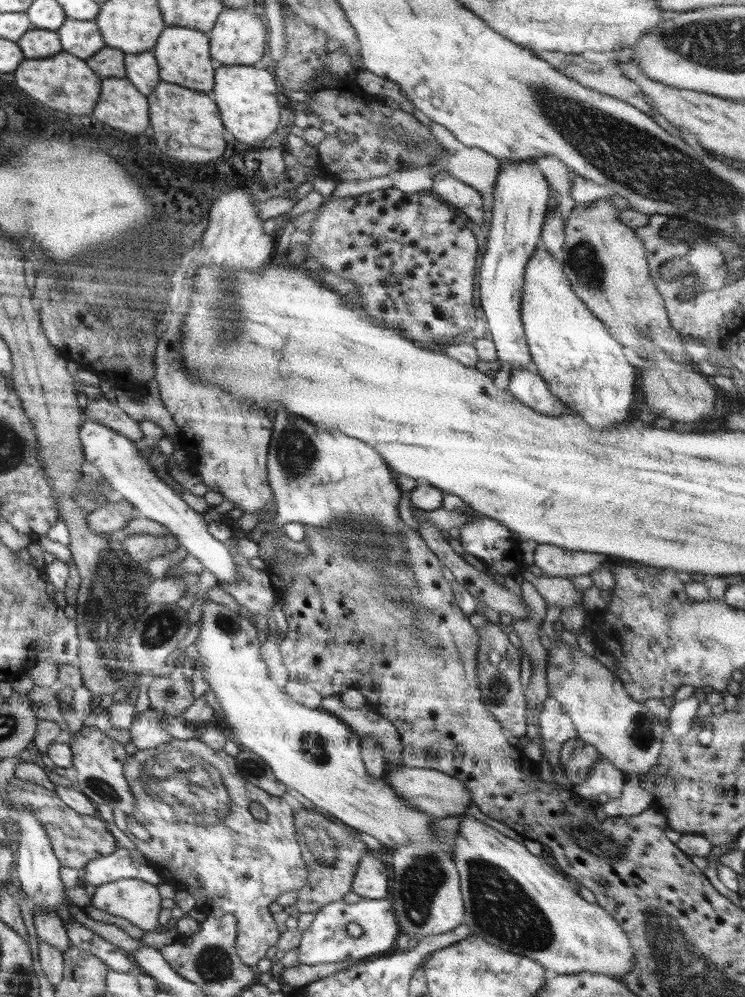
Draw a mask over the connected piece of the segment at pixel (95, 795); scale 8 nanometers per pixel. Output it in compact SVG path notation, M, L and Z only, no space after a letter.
M82 727L67 742L73 752L73 766L77 770L78 788L98 807L110 806L112 810L122 810L126 815L135 812L135 798L124 776L124 761L127 753L124 745L117 740L103 735L101 730Z

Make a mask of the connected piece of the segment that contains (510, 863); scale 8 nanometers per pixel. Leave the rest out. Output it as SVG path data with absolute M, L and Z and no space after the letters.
M465 812L454 817L458 817L461 823L453 842L452 859L460 875L465 909L463 924L472 930L474 936L484 936L488 944L500 950L534 960L546 970L545 978L550 980L556 975L583 971L618 979L634 969L633 948L622 927L598 904L583 900L577 894L573 881L544 864L544 859L530 853L523 843L506 837L471 814Z

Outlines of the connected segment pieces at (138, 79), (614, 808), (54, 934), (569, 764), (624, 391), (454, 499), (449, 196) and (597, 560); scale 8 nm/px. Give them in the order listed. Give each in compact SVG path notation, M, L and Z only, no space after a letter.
M152 50L136 54L126 53L125 70L127 80L130 80L144 96L151 94L160 80L155 53Z
M629 783L622 787L620 798L601 804L604 814L611 817L636 816L644 812L656 800L657 789L647 792L638 784Z
M34 910L34 925L38 942L54 946L61 955L70 950L72 942L67 936L63 921L51 910Z
M578 737L567 740L559 753L565 774L574 786L584 782L591 766L601 756L596 747Z
M537 247L527 262L523 279L525 283L519 313L531 361L537 366L537 374L548 383L549 391L569 408L570 413L582 416L588 426L612 428L627 422L632 412L637 368L628 363L622 353L623 344L609 333L607 326L576 296L557 256Z
M445 494L441 507L448 510L462 511L467 515L473 516L471 520L464 524L464 526L459 528L461 531L459 540L466 553L474 555L477 559L480 559L485 564L485 567L487 568L486 573L493 580L494 574L499 574L504 577L507 573L513 572L517 569L517 565L511 561L512 553L510 550L514 548L515 541L511 536L513 532L508 527L504 526L502 523L494 520L493 518L474 511L469 504L462 502L458 496L452 494Z
M445 170L433 172L434 184L431 191L436 192L445 202L453 206L465 218L483 224L485 208L481 192L454 178Z
M539 544L534 552L534 566L548 576L572 577L590 574L607 558L603 553L572 551L555 544Z

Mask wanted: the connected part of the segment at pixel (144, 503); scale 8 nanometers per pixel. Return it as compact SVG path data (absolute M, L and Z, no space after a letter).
M88 421L80 428L80 440L84 447L84 456L90 464L93 464L102 474L105 483L118 496L132 503L141 516L154 520L168 528L177 538L180 546L196 557L206 571L214 573L218 582L235 582L239 572L236 570L231 552L228 552L226 543L216 540L210 531L202 514L197 510L190 510L188 504L174 494L164 482L160 482L154 472L150 470L149 462L138 454L138 448L123 436L122 433L108 428L95 421Z

